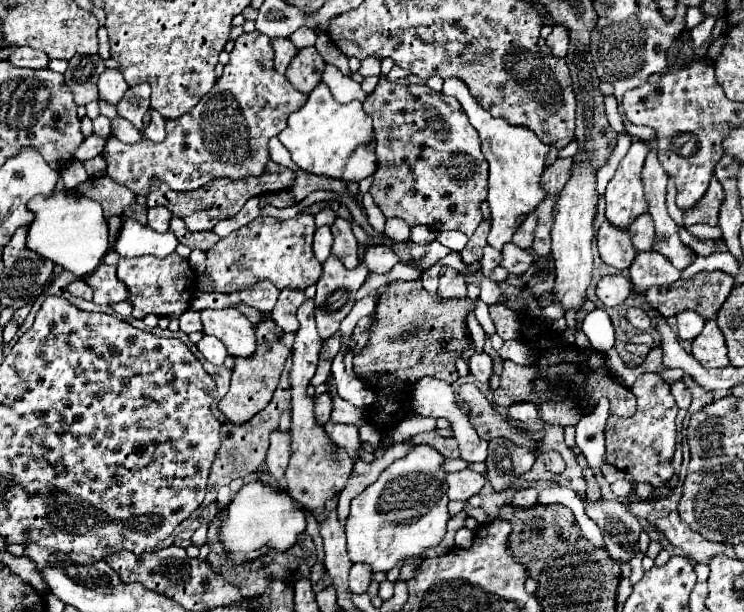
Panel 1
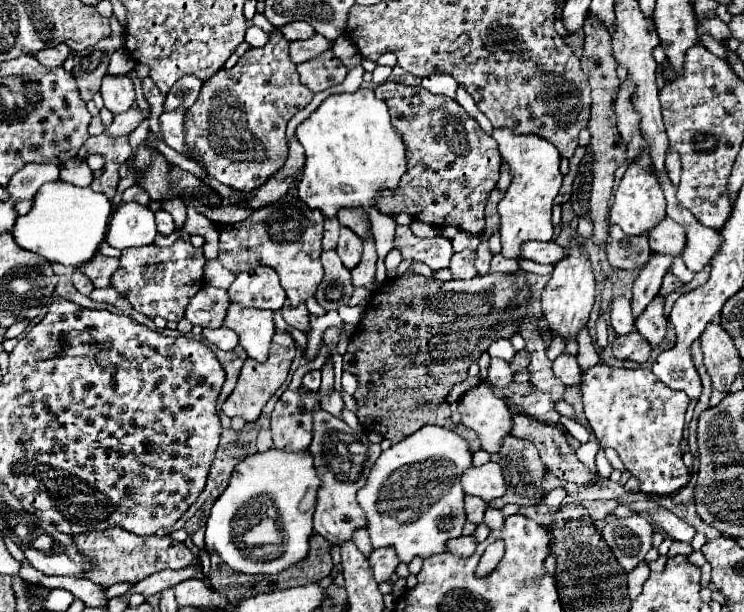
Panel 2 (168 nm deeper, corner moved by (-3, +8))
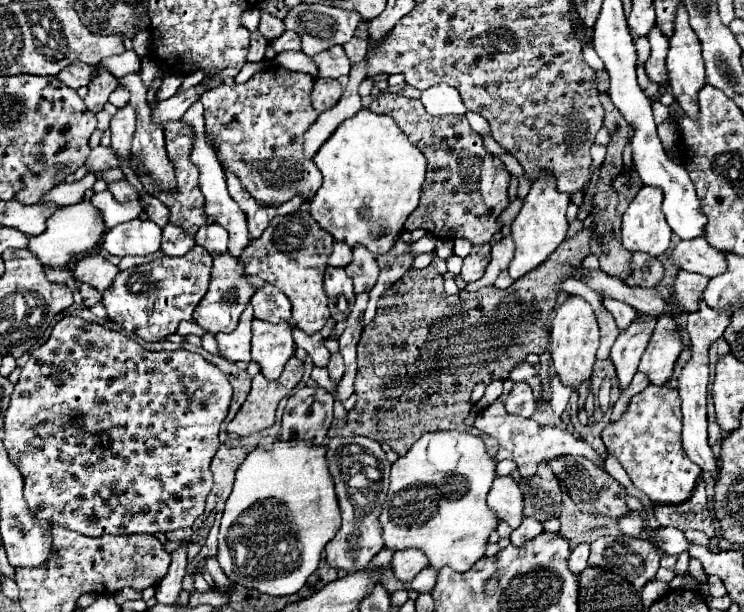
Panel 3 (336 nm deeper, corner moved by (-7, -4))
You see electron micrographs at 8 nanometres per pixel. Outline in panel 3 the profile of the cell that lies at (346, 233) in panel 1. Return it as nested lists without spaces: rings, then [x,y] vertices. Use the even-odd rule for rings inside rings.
[[[354,246],[352,248],[352,262],[344,268],[348,276],[354,280],[354,292],[370,292],[372,286],[378,280],[378,264],[364,246]]]

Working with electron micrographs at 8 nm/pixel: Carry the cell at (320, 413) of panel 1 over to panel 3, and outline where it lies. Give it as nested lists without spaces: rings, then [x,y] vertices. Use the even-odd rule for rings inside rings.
[[[332,354],[330,364],[328,364],[328,374],[330,374],[330,380],[332,380],[334,384],[340,382],[340,378],[342,378],[342,374],[344,374],[344,360],[342,360],[340,354]]]

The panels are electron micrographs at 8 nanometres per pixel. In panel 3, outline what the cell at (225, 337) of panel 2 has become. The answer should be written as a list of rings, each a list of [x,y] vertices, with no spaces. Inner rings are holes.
[[[246,306],[246,310],[240,316],[240,324],[236,326],[234,332],[216,334],[220,356],[224,356],[232,362],[238,362],[238,360],[250,362],[250,322],[252,322],[250,310]],[[242,322],[248,322],[248,324],[242,324]]]

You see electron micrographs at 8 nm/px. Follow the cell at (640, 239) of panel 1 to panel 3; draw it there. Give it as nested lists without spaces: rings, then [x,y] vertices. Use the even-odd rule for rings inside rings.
[[[704,238],[680,240],[670,252],[670,262],[686,272],[696,272],[708,278],[724,272],[724,256],[720,256],[720,252]]]

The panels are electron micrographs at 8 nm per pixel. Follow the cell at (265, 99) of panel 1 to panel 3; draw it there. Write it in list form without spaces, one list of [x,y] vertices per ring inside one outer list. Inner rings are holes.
[[[268,68],[244,84],[220,84],[218,88],[212,88],[200,96],[200,102],[204,104],[206,134],[214,142],[214,152],[222,168],[236,174],[244,190],[262,204],[282,204],[296,194],[304,194],[304,198],[310,200],[310,196],[316,194],[316,188],[320,188],[318,168],[302,154],[302,136],[308,130],[308,124],[312,124],[312,120],[318,116],[310,104],[312,84],[314,78],[310,74],[288,72],[284,68]]]

